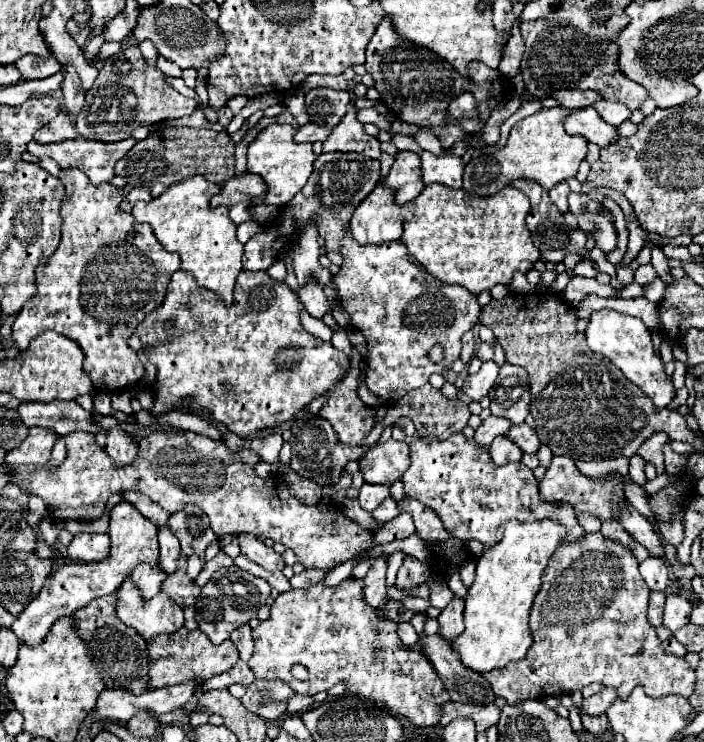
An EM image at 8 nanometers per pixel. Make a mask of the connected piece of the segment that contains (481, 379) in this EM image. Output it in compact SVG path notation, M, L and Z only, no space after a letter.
M495 360L483 362L483 366L481 366L481 370L479 370L477 374L465 378L463 392L465 392L471 400L477 400L477 402L479 402L483 396L487 396L487 392L489 392L491 386L495 384L497 374L499 374L499 364L497 364Z

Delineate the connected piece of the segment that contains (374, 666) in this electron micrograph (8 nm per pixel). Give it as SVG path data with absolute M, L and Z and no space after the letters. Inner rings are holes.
M347 578L337 586L319 582L309 588L291 588L275 598L269 620L253 630L255 654L249 666L255 678L283 680L295 694L313 696L345 682L349 692L383 702L393 716L405 718L413 726L437 726L439 706L449 700L449 694L425 652L401 648L397 628L399 622L387 620L367 606L361 578ZM293 664L307 666L307 682L291 676Z

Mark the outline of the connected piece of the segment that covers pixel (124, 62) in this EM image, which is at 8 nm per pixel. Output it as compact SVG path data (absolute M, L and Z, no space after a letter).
M133 44L105 60L99 76L87 92L87 100L81 114L77 116L75 128L77 134L89 140L119 142L131 136L131 132L139 126L151 126L169 118L189 116L195 106L197 102L193 98L187 98L165 84L163 72L147 64L139 48Z

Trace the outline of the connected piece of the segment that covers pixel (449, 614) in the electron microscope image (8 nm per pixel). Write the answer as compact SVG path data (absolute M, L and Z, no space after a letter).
M453 596L447 608L441 610L439 614L439 624L441 624L441 636L451 642L455 636L463 632L463 598Z

